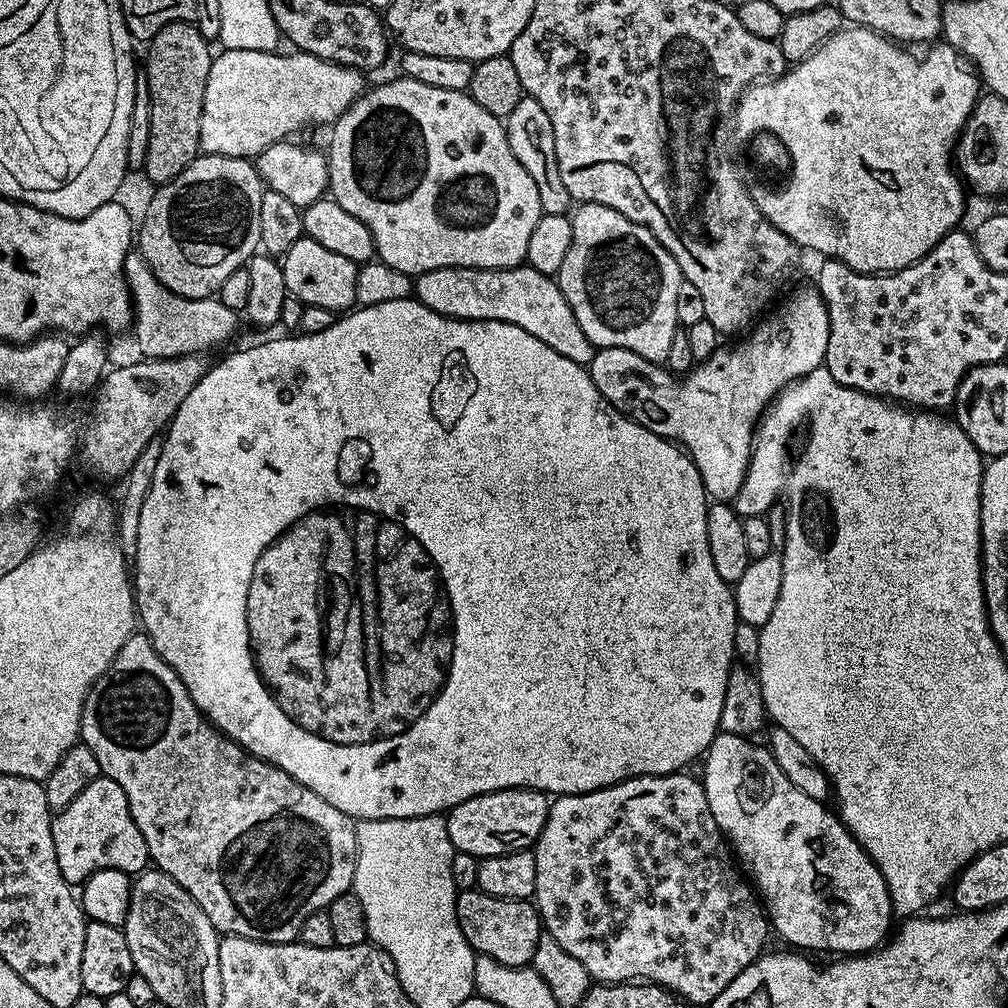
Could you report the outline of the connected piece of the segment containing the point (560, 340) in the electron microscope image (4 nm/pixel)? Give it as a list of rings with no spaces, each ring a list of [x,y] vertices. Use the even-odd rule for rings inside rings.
[[[527,266],[519,268],[439,268],[415,277],[414,296],[451,320],[497,320],[518,326],[526,334],[534,334],[550,350],[558,350],[570,362],[588,365],[594,358],[596,347],[582,334],[570,302],[562,294],[553,277]]]

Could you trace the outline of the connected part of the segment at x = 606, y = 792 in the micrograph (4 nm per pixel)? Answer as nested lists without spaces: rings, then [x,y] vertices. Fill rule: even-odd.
[[[678,771],[665,776],[635,776],[612,784],[609,788],[599,788],[586,794],[556,796],[549,803],[546,826],[542,826],[542,834],[534,845],[538,870],[534,903],[540,914],[543,931],[551,935],[567,954],[582,962],[593,981],[623,984],[639,978],[668,989],[689,1005],[707,1006],[765,951],[764,939],[768,932],[770,936],[770,921],[757,893],[734,863],[734,856],[724,839],[724,833],[720,831],[718,822],[714,822],[714,814],[710,814],[710,802],[706,802],[703,783],[697,777],[695,780],[692,776],[684,775],[688,774]]]

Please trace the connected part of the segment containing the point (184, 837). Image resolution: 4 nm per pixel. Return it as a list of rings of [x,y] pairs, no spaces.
[[[147,635],[129,636],[127,642],[121,646],[120,652],[113,658],[111,668],[89,688],[88,696],[84,700],[84,711],[80,717],[79,739],[97,758],[101,773],[118,782],[122,790],[126,790],[134,822],[138,830],[142,830],[142,838],[146,838],[151,863],[159,871],[174,878],[174,882],[178,882],[178,886],[182,886],[182,890],[186,890],[186,894],[190,894],[190,898],[198,902],[198,906],[204,911],[206,918],[210,918],[217,933],[242,936],[251,940],[265,940],[271,944],[291,944],[299,937],[302,922],[310,914],[327,909],[328,904],[334,902],[334,898],[338,898],[338,894],[351,889],[356,869],[356,824],[352,817],[330,806],[330,802],[314,794],[314,790],[302,786],[302,782],[298,782],[275,764],[269,764],[267,760],[244,751],[236,741],[209,723],[190,698],[178,674],[157,654],[156,647]]]

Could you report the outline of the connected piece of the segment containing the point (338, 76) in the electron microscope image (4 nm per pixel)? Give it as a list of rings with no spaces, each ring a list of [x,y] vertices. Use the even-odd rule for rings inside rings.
[[[224,50],[213,59],[210,74],[206,78],[204,101],[200,111],[201,153],[210,156],[242,156],[255,158],[266,146],[279,144],[291,132],[304,128],[308,123],[335,124],[339,116],[366,91],[365,73],[358,68],[333,64],[311,56],[309,52],[289,51],[289,56],[279,56],[279,51],[259,52],[258,50]]]

